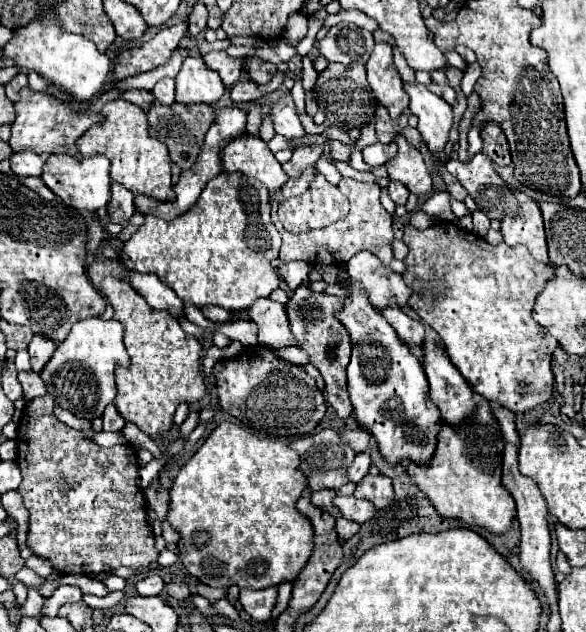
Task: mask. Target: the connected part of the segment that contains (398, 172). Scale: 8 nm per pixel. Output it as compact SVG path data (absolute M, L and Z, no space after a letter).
M397 136L395 142L399 146L399 152L393 160L389 160L389 164L385 164L389 180L405 184L407 190L413 194L427 194L431 190L431 174L421 152L409 146L403 136Z

